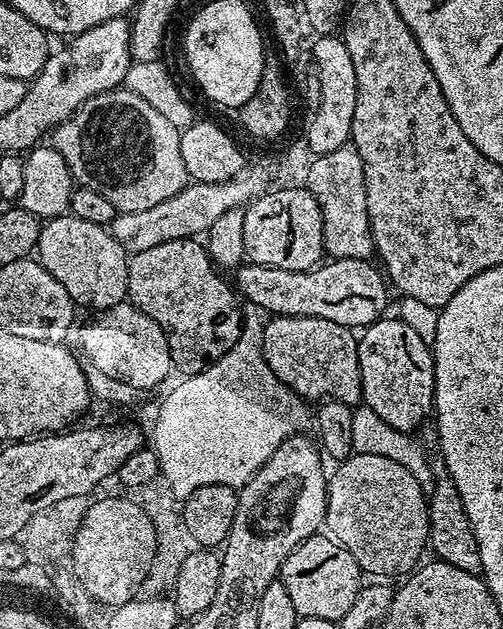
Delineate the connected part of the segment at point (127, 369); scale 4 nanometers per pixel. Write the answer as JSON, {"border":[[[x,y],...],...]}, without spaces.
{"border":[[[123,301],[100,311],[91,322],[76,329],[75,338],[84,359],[103,371],[109,378],[126,382],[129,386],[147,392],[163,383],[173,372],[172,351],[168,336],[153,318],[149,318],[134,304]]]}

